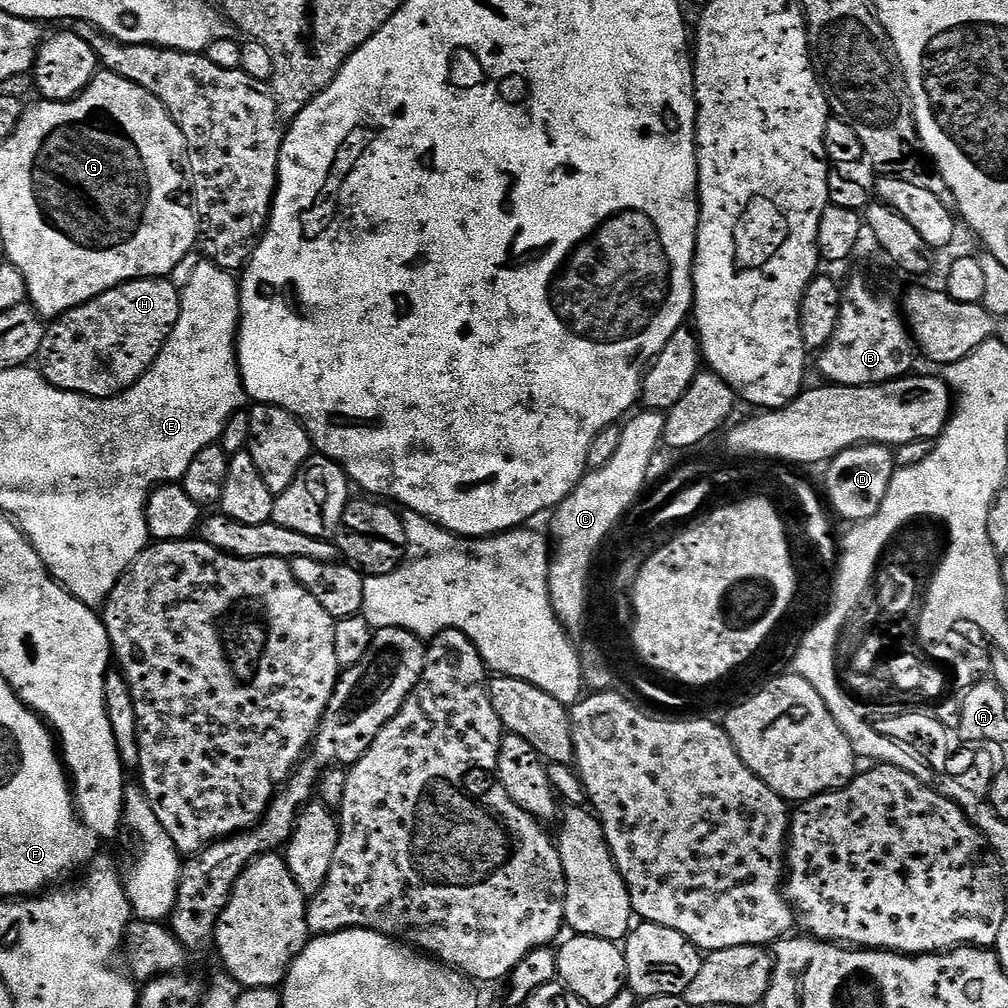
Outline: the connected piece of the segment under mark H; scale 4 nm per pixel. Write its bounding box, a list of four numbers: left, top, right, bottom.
[38,278,181,400]

